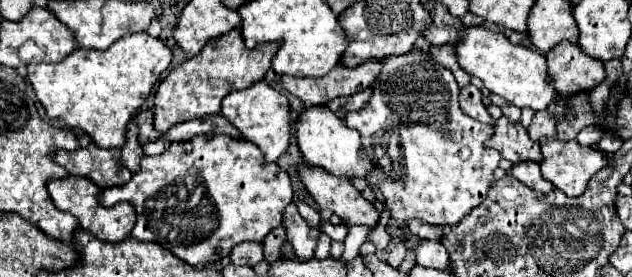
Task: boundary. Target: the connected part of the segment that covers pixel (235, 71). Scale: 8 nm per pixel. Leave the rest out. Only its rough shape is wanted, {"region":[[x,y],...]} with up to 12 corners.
{"region":[[239,30],[161,80],[153,126],[221,112],[263,80],[277,42],[247,50]]}

